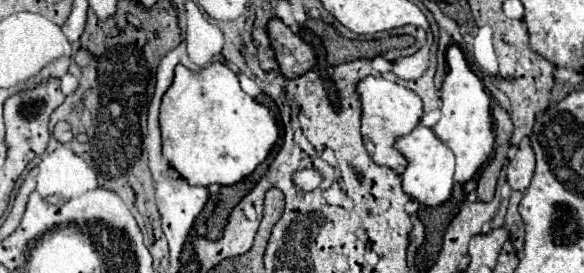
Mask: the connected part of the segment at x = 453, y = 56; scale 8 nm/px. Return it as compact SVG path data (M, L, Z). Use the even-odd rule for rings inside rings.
M450 46L446 52L448 74L440 88L442 96L442 116L434 126L436 136L454 152L456 156L456 174L454 180L464 184L472 180L472 176L480 170L480 166L490 158L494 148L494 120L490 112L490 96L482 80L468 68L464 54L460 48Z

